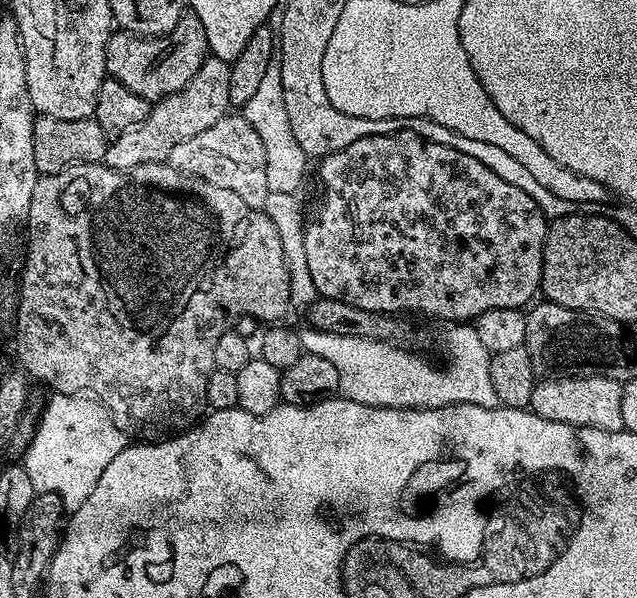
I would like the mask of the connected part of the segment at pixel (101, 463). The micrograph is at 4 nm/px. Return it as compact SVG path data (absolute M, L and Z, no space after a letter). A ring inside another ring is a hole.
M57 393L49 397L42 416L37 416L34 433L24 448L26 456L20 459L20 463L25 467L35 492L51 491L60 497L63 508L72 513L88 501L88 493L96 489L100 473L108 469L116 453L126 448L128 437L95 399Z

